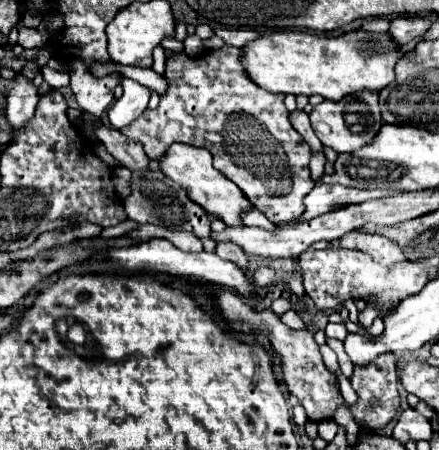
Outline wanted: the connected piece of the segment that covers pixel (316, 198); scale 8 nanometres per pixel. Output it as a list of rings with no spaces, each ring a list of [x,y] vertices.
[[[316,184],[314,190],[308,194],[306,200],[306,212],[300,220],[310,220],[314,216],[322,216],[330,210],[336,210],[344,204],[356,204],[366,202],[372,198],[382,198],[390,194],[398,193],[397,190],[354,190],[354,188],[342,188],[340,184]]]

